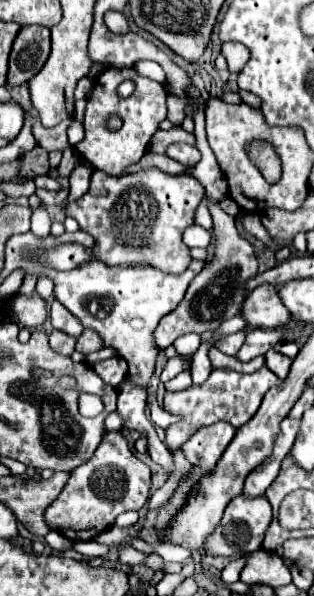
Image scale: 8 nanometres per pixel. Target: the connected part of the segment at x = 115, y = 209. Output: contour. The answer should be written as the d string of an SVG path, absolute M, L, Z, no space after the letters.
M146 168L136 174L126 174L126 176L110 178L110 180L112 180L112 184L108 184L108 186L90 186L90 190L82 198L64 206L66 216L72 216L80 224L80 230L84 230L86 234L90 234L96 240L96 246L88 252L88 250L78 248L78 244L62 244L50 252L44 252L42 262L50 264L52 268L58 268L58 270L68 270L90 258L98 258L110 266L114 266L114 264L150 264L162 272L174 272L174 274L184 272L192 258L190 258L190 248L182 242L182 232L186 226L194 224L194 212L196 212L200 200L204 198L206 190L200 184L200 180L194 176L188 176L188 174L172 176L158 168Z

